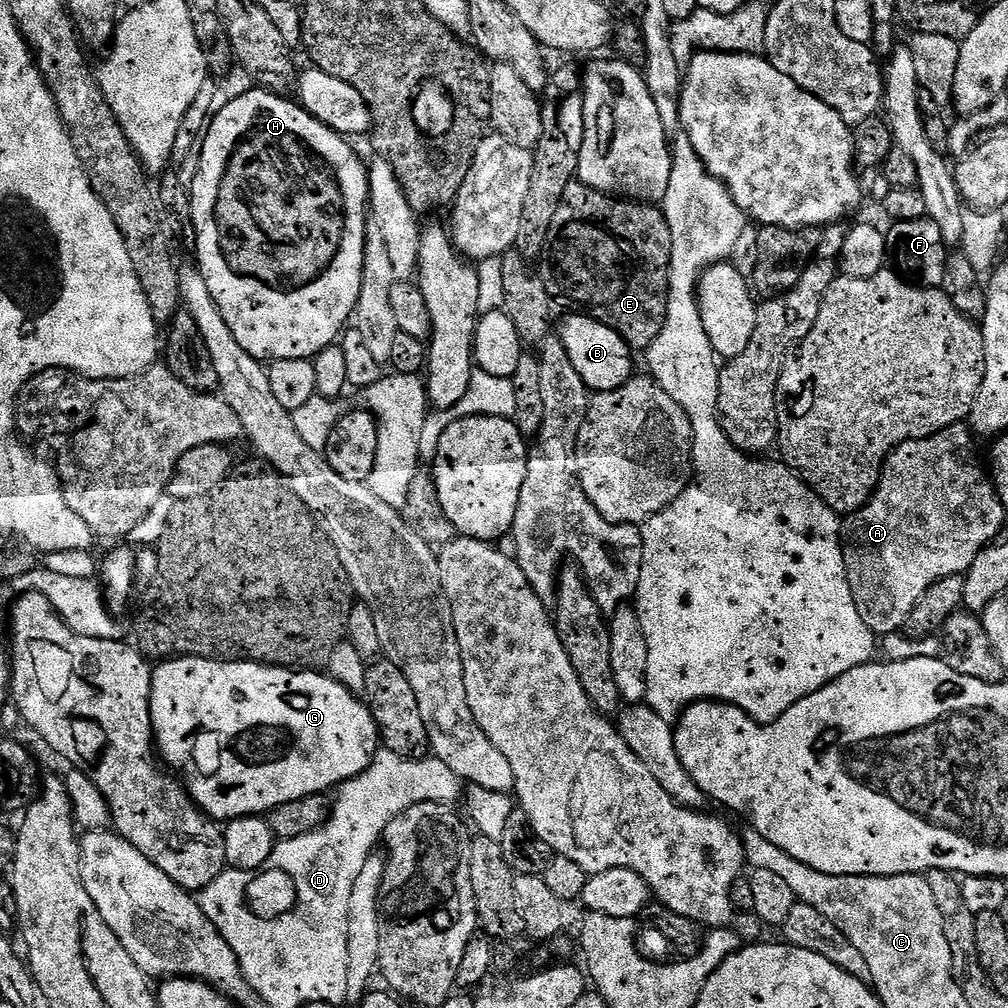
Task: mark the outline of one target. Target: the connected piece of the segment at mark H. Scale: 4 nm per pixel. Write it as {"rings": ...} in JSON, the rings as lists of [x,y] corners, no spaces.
{"rings":[[[256,86],[253,92],[242,93],[241,96],[234,97],[229,104],[221,103],[203,134],[202,143],[198,148],[200,165],[196,168],[196,177],[192,182],[190,180],[193,226],[196,227],[194,249],[198,267],[206,278],[206,286],[210,286],[210,294],[214,294],[214,302],[218,302],[218,310],[222,310],[222,318],[226,318],[226,326],[230,326],[234,338],[238,338],[238,346],[242,346],[246,354],[261,362],[286,358],[312,360],[323,348],[330,347],[332,343],[333,347],[341,339],[346,328],[344,323],[353,319],[362,290],[364,247],[370,231],[370,195],[366,164],[360,161],[359,154],[348,145],[351,143],[343,135],[311,116],[295,99],[284,99],[288,98]]]}

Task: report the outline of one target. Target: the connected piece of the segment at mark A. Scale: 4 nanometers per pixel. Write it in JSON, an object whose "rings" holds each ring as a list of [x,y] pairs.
{"rings":[[[958,423],[933,436],[899,444],[884,462],[872,499],[859,512],[847,517],[842,543],[850,590],[862,622],[877,637],[899,633],[922,594],[942,578],[964,576],[974,558],[1006,526],[1006,509],[998,498],[989,469],[980,465],[975,442],[971,427]]]}

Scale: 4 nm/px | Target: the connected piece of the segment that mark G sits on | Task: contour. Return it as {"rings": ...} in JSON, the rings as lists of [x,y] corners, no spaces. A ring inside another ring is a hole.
{"rings":[[[197,660],[168,664],[168,667],[157,664],[152,673],[151,714],[152,735],[157,749],[162,753],[163,763],[179,777],[193,802],[217,822],[237,820],[243,816],[264,816],[286,802],[294,802],[294,798],[319,796],[332,787],[335,789],[364,772],[380,750],[379,728],[371,708],[341,682],[316,670],[273,668],[271,664],[252,664],[249,661],[242,665],[201,663]]]}

